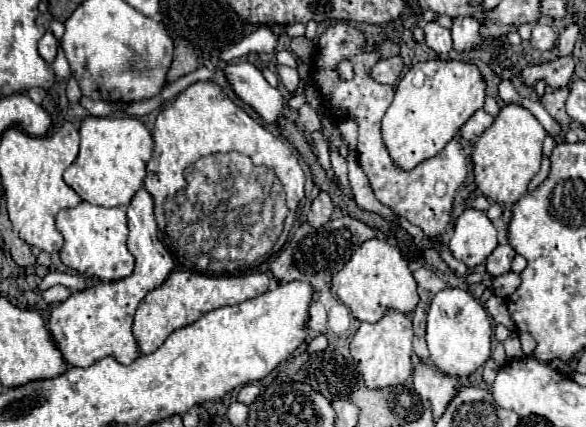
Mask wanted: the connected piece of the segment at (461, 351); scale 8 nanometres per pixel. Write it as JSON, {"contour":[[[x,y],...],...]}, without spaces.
{"contour":[[[449,288],[433,296],[427,312],[427,346],[431,352],[431,362],[439,370],[447,374],[471,376],[491,356],[491,334],[493,328],[485,308],[469,292]]]}

